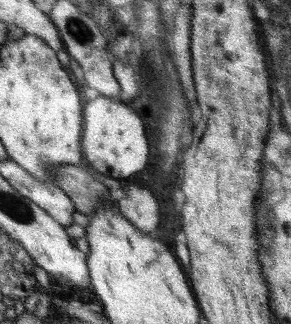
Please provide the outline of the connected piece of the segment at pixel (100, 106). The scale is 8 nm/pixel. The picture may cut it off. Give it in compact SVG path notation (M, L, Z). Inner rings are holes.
M99 95L87 101L84 110L84 151L89 164L103 175L124 181L143 170L149 158L149 142L145 138L143 120L124 102Z

